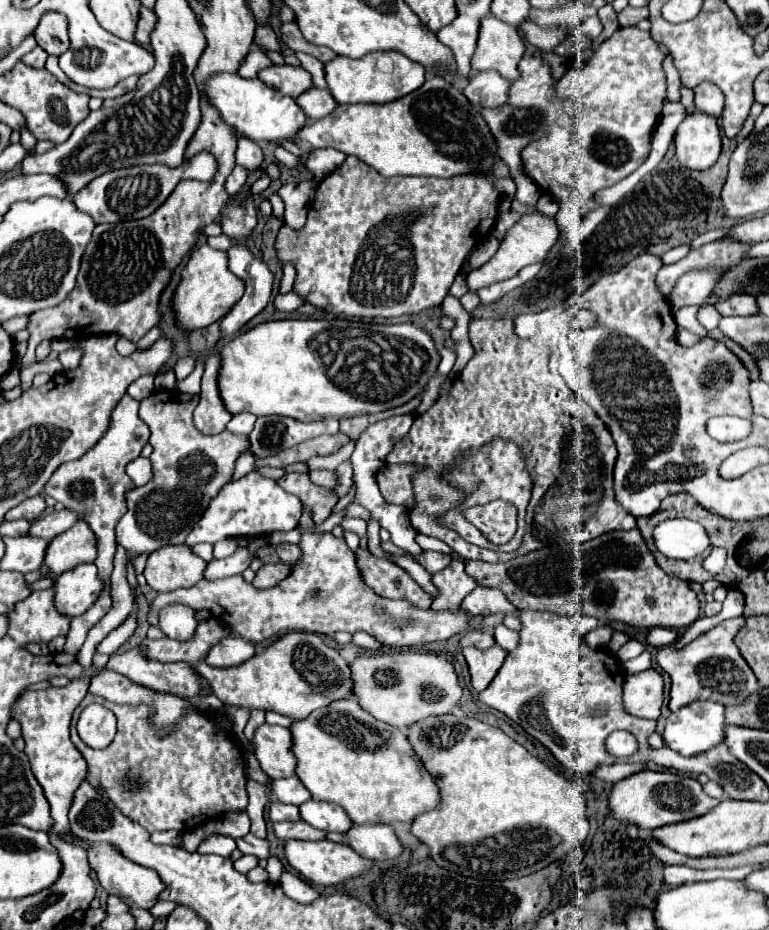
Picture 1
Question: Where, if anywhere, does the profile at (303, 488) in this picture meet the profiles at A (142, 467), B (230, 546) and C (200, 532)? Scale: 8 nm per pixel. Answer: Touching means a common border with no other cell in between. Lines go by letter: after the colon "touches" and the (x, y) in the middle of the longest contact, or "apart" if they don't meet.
A: apart
B: apart
C: touches (290, 492)

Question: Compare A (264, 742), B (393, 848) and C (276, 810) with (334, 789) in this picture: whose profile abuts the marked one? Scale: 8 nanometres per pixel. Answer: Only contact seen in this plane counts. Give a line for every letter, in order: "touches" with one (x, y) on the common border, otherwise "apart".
A: touches (291, 752)
B: touches (371, 823)
C: apart

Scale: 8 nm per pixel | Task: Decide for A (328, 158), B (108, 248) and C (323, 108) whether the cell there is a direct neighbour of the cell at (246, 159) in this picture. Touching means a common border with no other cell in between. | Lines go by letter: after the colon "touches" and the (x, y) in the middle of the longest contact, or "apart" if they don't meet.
A: apart
B: touches (235, 150)
C: apart

